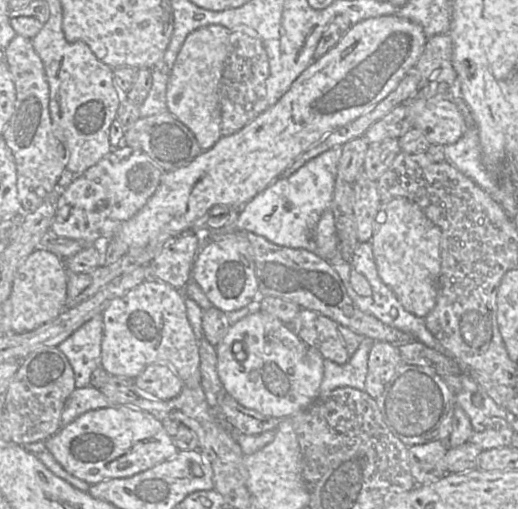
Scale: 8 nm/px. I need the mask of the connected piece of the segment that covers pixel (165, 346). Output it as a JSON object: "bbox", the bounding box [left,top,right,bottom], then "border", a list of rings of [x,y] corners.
{"bbox":[101,280,214,416],"border":[[[147,280],[116,298],[102,313],[103,338],[101,342],[101,366],[110,374],[135,379],[148,365],[159,364],[170,367],[184,383],[198,383],[204,398],[206,416],[214,415],[201,385],[199,341],[187,317],[185,299],[182,292],[161,280]]]}

